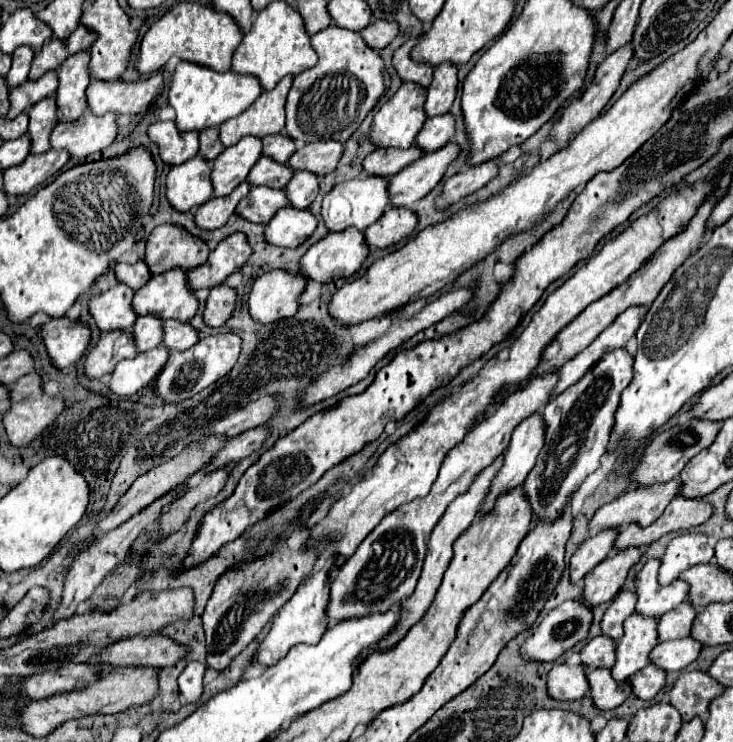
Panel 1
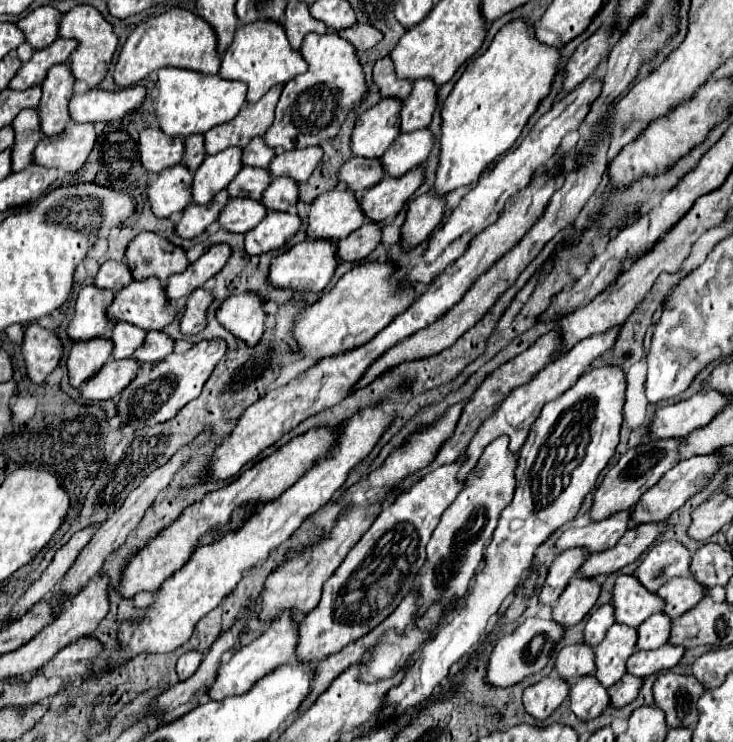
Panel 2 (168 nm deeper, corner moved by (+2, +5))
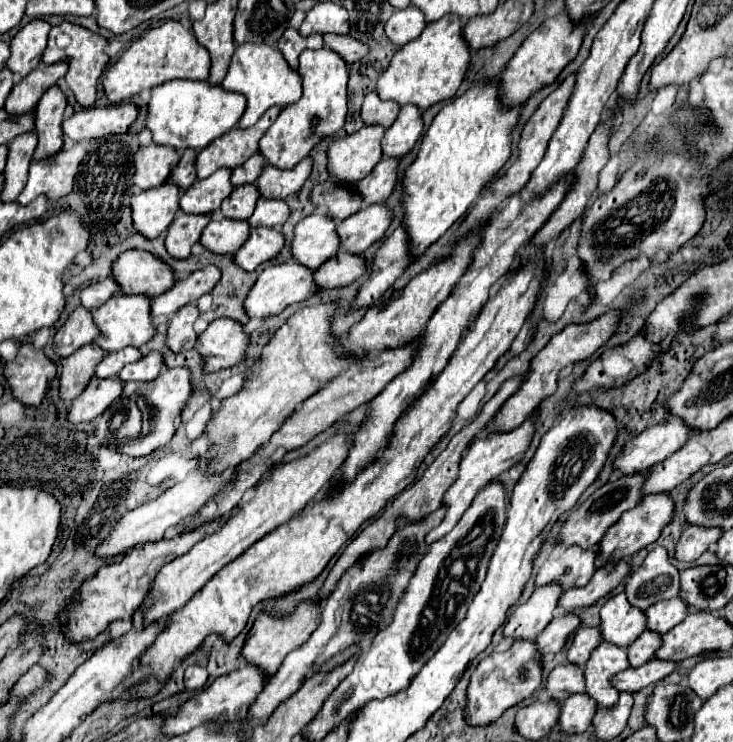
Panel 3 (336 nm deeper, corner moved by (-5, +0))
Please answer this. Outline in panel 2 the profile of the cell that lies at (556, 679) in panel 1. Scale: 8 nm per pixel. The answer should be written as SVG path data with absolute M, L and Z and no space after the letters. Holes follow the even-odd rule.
M547 676L523 692L523 706L535 720L545 720L567 696L569 684L563 684L559 676Z

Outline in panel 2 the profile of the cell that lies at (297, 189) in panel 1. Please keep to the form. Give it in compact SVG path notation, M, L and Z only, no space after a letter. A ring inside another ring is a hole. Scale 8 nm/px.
M273 178L267 190L261 196L261 202L267 210L291 212L297 206L297 182L289 178Z

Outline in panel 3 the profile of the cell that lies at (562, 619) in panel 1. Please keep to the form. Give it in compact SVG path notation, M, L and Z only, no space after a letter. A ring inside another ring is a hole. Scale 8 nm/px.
M516 639L510 649L484 657L474 669L468 687L466 717L474 725L488 725L488 721L496 721L498 715L502 715L508 707L528 699L540 687L540 683L542 683L542 667L538 647L534 645L534 641Z

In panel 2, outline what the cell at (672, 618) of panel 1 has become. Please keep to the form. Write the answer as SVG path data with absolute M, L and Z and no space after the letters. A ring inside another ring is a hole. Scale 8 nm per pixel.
M653 614L649 616L639 628L637 628L637 648L639 650L655 650L663 644L667 644L671 632L671 618L665 614Z

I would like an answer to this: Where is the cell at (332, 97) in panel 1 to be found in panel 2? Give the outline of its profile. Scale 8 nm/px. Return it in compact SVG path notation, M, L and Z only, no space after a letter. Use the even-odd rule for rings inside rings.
M337 32L307 34L299 52L303 60L307 60L309 70L287 82L281 92L279 104L275 108L275 120L263 134L265 144L273 150L307 148L333 138L367 88L355 48L347 40L339 38Z

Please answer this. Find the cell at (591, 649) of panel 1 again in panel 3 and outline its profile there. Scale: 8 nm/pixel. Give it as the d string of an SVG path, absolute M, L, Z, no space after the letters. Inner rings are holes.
M570 661L558 665L550 675L548 675L548 685L546 685L548 693L558 699L564 701L566 697L574 695L574 693L582 693L586 689L586 679L584 679L584 669L580 665L574 665Z

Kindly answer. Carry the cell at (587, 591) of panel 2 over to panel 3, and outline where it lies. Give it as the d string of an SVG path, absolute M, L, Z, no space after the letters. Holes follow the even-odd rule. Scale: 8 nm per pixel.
M560 613L556 615L548 627L536 637L540 655L558 653L564 649L568 637L580 627L580 617L576 613Z

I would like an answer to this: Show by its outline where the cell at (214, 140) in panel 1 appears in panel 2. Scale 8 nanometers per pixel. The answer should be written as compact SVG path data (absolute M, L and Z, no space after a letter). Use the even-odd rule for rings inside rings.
M189 136L185 138L185 156L183 156L183 164L187 166L189 172L195 172L201 162L205 158L205 142L203 136Z

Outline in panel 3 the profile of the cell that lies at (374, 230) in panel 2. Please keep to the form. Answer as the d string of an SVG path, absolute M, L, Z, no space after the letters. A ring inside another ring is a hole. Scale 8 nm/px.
M338 251L330 261L316 269L316 285L320 289L332 289L350 285L352 281L360 279L366 273L366 259L354 253Z

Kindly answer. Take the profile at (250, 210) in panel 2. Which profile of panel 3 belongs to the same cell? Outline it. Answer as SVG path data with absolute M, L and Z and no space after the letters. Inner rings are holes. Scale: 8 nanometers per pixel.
M222 217L220 221L210 221L202 233L202 239L200 243L210 249L212 253L236 253L244 241L248 239L250 235L250 223L248 221L238 221L238 219L228 219L228 217Z

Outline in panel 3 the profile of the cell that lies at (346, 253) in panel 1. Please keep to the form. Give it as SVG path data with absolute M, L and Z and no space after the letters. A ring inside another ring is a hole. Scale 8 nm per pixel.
M286 261L286 263L270 265L258 275L254 287L248 293L244 307L250 317L268 317L284 311L284 307L288 307L290 303L306 301L316 293L318 293L318 285L314 283L314 271L306 265L300 265L298 261Z

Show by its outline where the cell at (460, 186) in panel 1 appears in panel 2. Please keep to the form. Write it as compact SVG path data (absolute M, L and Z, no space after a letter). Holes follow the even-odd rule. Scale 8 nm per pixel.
M423 194L415 198L407 208L405 224L401 226L401 246L405 252L411 252L417 244L427 240L435 226L443 218L445 198L439 200L433 194Z

